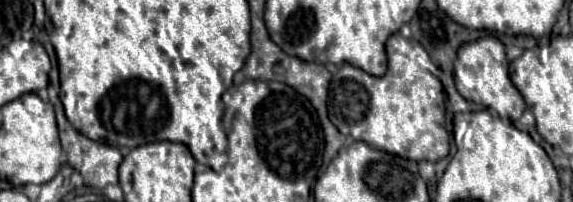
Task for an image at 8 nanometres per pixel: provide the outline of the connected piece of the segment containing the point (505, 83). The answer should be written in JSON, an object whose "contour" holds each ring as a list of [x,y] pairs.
{"contour":[[[485,36],[475,42],[463,44],[459,48],[457,60],[455,60],[455,84],[457,84],[459,94],[465,100],[479,102],[485,108],[499,112],[501,118],[517,120],[517,118],[521,118],[521,114],[525,110],[523,96],[509,80],[509,62],[505,56],[505,46],[495,36]]]}

